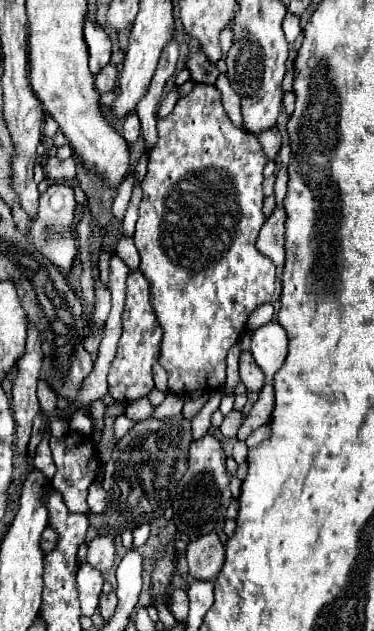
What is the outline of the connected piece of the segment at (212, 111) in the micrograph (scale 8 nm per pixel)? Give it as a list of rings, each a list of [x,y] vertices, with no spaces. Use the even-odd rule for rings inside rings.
[[[195,84],[195,88],[181,98],[173,112],[167,118],[157,120],[157,132],[159,132],[159,142],[157,146],[151,150],[149,154],[149,164],[147,164],[147,174],[141,182],[141,190],[143,190],[143,198],[139,204],[139,220],[137,220],[137,230],[133,236],[133,242],[139,250],[141,256],[141,264],[139,264],[139,272],[147,278],[149,282],[149,290],[151,290],[151,306],[157,314],[157,320],[163,328],[163,340],[161,340],[161,366],[165,366],[165,370],[169,372],[169,392],[173,394],[189,394],[193,390],[199,388],[207,388],[207,390],[217,390],[225,386],[225,356],[229,352],[229,348],[241,338],[247,318],[249,314],[265,304],[271,302],[273,290],[275,290],[275,264],[271,262],[271,258],[259,254],[259,250],[255,248],[255,240],[257,234],[265,222],[263,218],[263,190],[261,190],[261,182],[263,182],[263,168],[267,166],[267,156],[259,144],[259,140],[237,128],[227,112],[223,110],[221,104],[221,92],[215,86],[203,86],[203,84]]]

